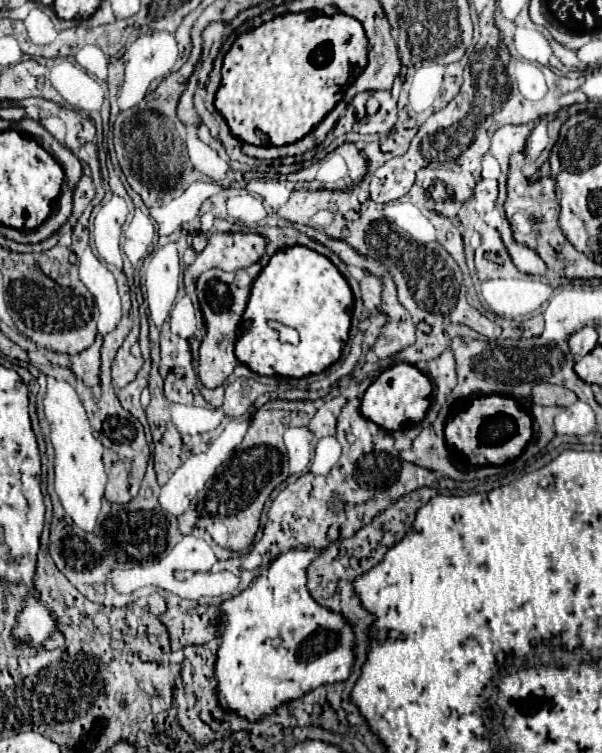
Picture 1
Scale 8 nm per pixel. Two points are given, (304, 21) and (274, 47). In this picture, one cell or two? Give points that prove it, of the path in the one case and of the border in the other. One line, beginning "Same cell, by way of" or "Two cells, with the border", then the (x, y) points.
Same cell, by way of (286, 30)

